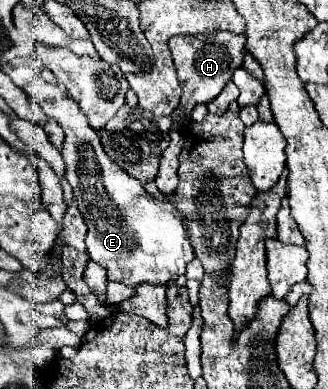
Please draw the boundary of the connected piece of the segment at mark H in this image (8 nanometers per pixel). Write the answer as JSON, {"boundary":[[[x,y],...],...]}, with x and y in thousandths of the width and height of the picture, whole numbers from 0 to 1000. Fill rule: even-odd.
{"boundary":[[[646,82],[646,87],[591,87],[591,93],[518,98],[524,154],[530,154],[543,206],[555,221],[549,272],[530,288],[537,314],[579,308],[579,288],[598,267],[634,267],[707,206],[713,180],[726,180],[738,170],[744,103],[750,98],[738,87],[707,87],[707,82]]]}

